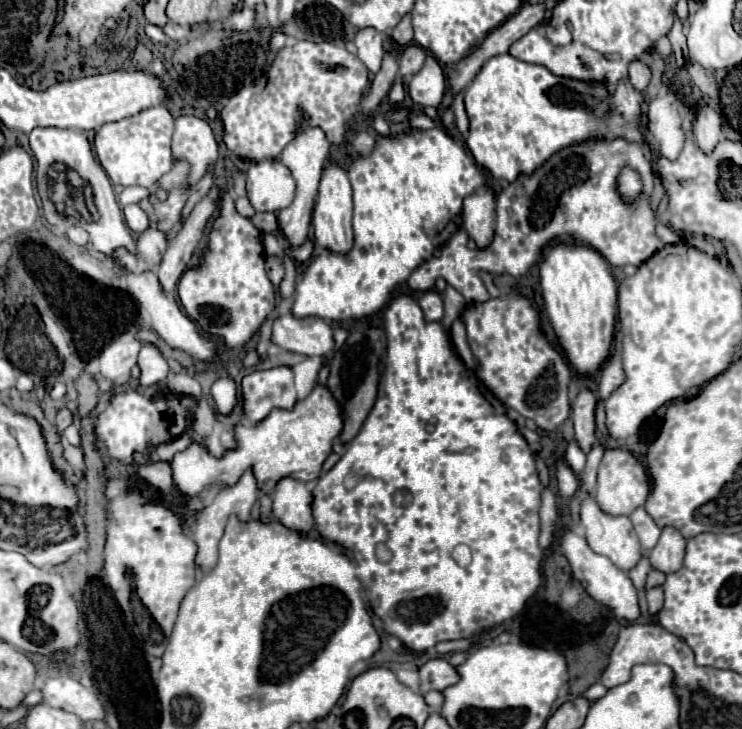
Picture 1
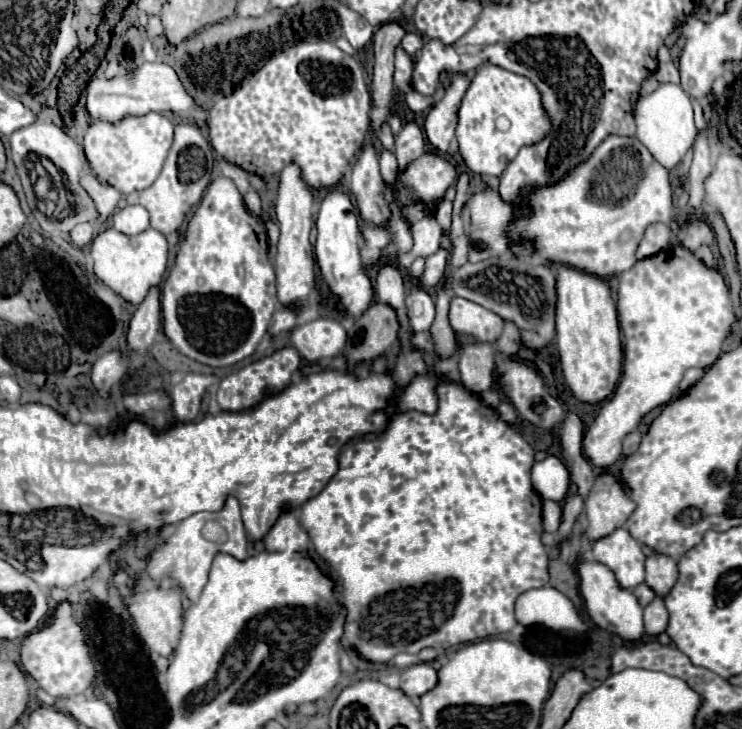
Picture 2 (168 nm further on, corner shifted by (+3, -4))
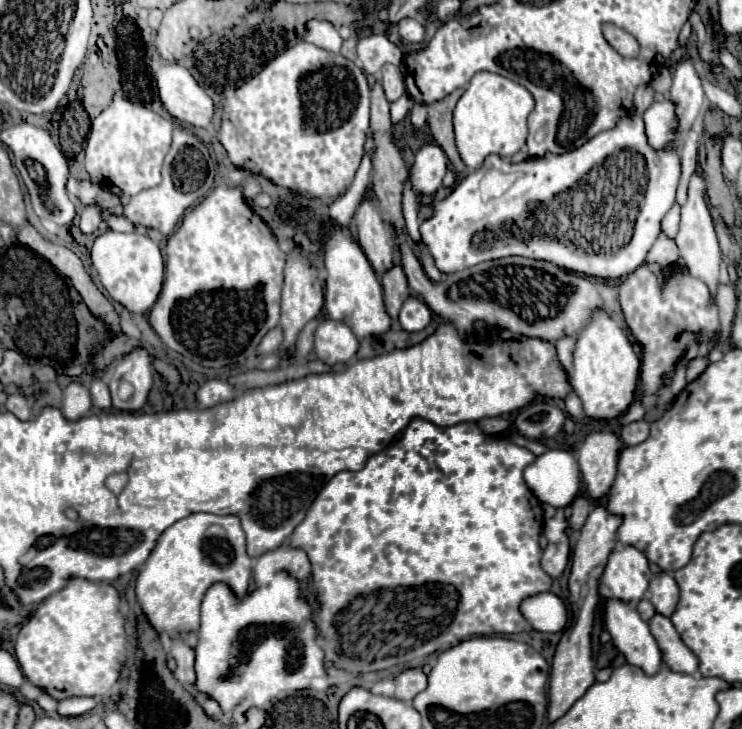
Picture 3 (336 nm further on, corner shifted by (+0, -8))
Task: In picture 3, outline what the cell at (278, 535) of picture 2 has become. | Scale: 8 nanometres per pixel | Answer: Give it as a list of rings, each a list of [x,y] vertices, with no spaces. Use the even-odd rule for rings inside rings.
[[[282,544],[280,548],[270,550],[256,560],[256,566],[254,566],[256,584],[260,586],[262,578],[266,578],[268,574],[274,574],[278,570],[286,570],[292,576],[296,576],[298,580],[304,580],[310,576],[310,560],[308,560],[306,552],[302,552],[300,548],[290,548],[288,544]]]

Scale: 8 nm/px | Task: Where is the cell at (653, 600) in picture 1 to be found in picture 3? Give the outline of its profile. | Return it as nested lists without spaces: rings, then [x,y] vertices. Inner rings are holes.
[[[654,614],[652,620],[648,622],[654,640],[658,642],[666,664],[674,670],[674,672],[682,672],[682,674],[694,674],[698,670],[698,658],[684,646],[684,642],[680,640],[672,620],[668,616],[662,614]]]

